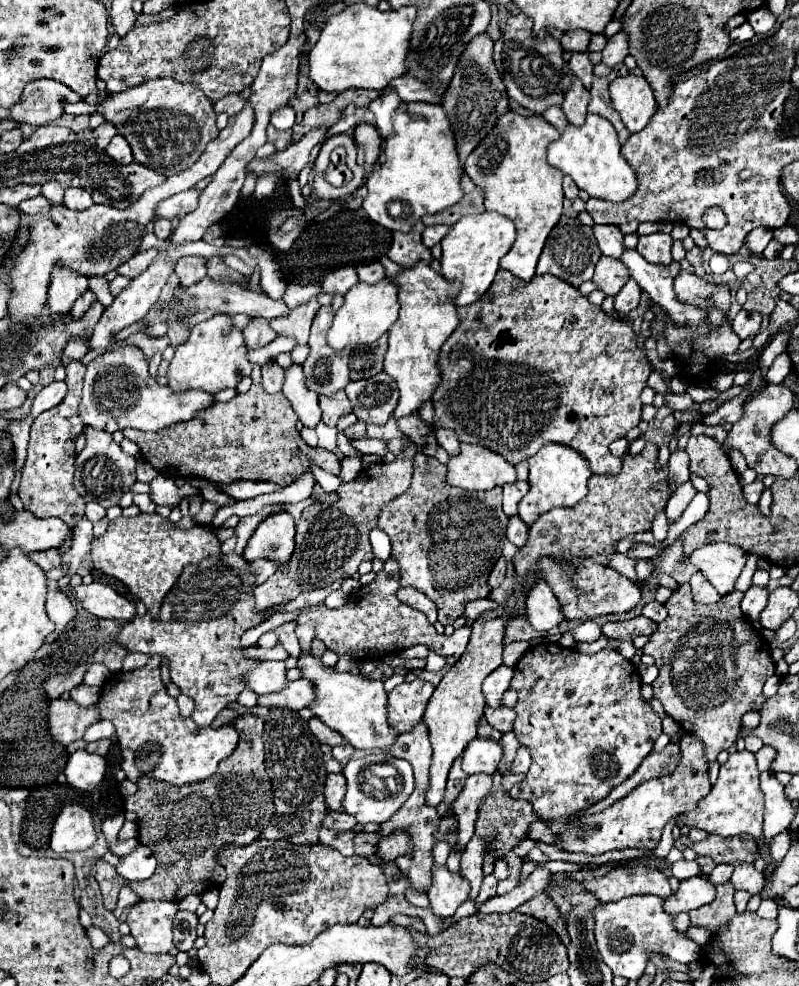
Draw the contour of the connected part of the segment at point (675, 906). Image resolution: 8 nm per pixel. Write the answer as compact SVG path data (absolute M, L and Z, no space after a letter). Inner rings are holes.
M696 875L680 881L678 889L664 899L664 911L670 915L678 915L680 911L692 911L702 905L708 905L712 903L714 897L716 897L714 885L706 877Z

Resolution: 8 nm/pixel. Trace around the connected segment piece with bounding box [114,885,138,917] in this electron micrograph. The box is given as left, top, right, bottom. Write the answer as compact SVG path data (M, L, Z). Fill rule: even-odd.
M124 885L124 887L120 889L120 899L118 899L118 905L116 905L116 909L114 909L114 915L120 917L122 909L128 907L128 905L134 905L136 901L138 901L138 895L136 895L128 885Z

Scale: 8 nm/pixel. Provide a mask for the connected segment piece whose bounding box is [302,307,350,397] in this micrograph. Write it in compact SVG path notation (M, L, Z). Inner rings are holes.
M320 307L310 331L310 355L304 361L304 377L308 383L308 389L316 391L318 395L332 395L342 391L348 385L348 357L350 351L332 351L326 343L326 331L332 325L332 309Z

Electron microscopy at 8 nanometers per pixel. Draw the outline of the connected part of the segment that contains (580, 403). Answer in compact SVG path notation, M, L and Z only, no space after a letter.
M500 269L496 273L488 293L484 293L484 297L480 297L480 301L474 301L472 305L458 307L456 311L458 311L458 317L460 317L460 325L448 337L448 341L444 341L444 345L440 349L440 357L438 357L440 385L436 387L434 395L432 395L434 427L454 429L456 435L458 435L458 441L476 443L476 445L482 445L486 449L492 449L494 453L502 453L502 457L506 461L510 461L512 465L530 459L546 443L562 443L562 445L568 445L568 447L576 449L590 463L590 471L594 475L616 475L616 473L620 473L622 459L614 457L608 447L610 447L612 441L624 437L626 431L630 431L632 427L636 427L642 421L642 417L640 417L640 411L642 411L640 393L646 387L646 379L652 371L646 353L638 347L636 335L634 335L632 327L626 321L608 317L602 311L602 307L592 305L584 295L578 293L576 287L560 281L554 275L536 275L530 283L526 283L526 281L520 281L518 277L514 277L510 271L504 271L504 269Z

